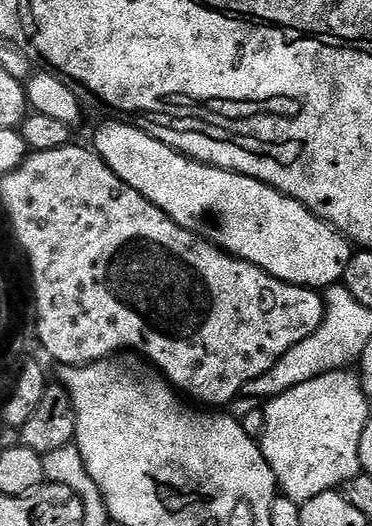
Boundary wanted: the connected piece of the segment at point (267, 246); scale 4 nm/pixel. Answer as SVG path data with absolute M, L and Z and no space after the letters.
M121 119L113 120L117 121L109 121L98 127L91 142L92 148L105 160L107 167L115 171L119 180L139 191L139 195L147 198L152 205L162 209L176 225L199 235L204 241L210 241L232 257L238 257L267 271L286 285L303 285L306 289L324 291L344 278L347 263L355 252L354 246L338 229L303 207L303 203L291 199L286 193L281 193L270 185L264 185L254 177L232 173L230 169L220 169L214 165L204 165L147 135L136 125L130 125Z

